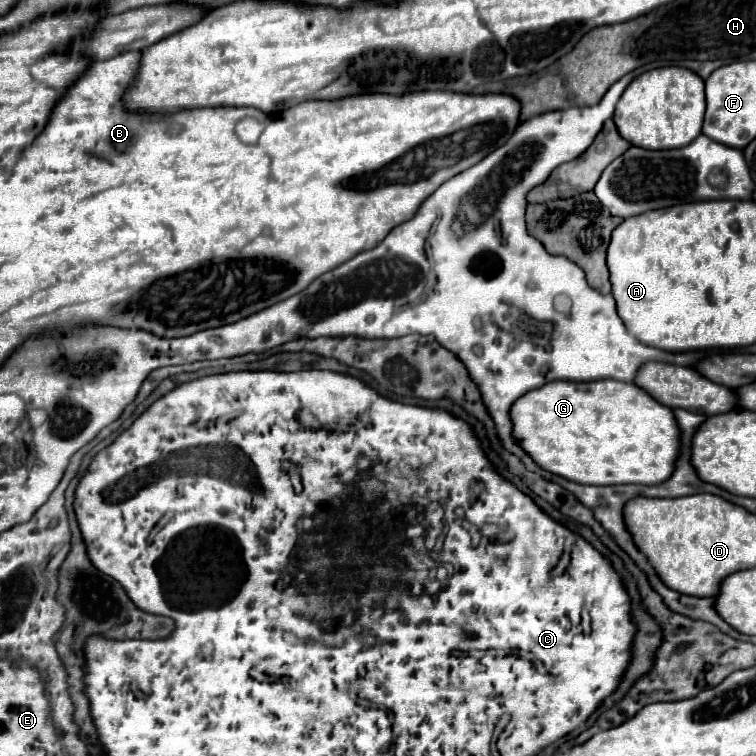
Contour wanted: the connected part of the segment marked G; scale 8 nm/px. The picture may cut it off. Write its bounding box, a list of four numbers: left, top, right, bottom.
[510,379,676,485]

